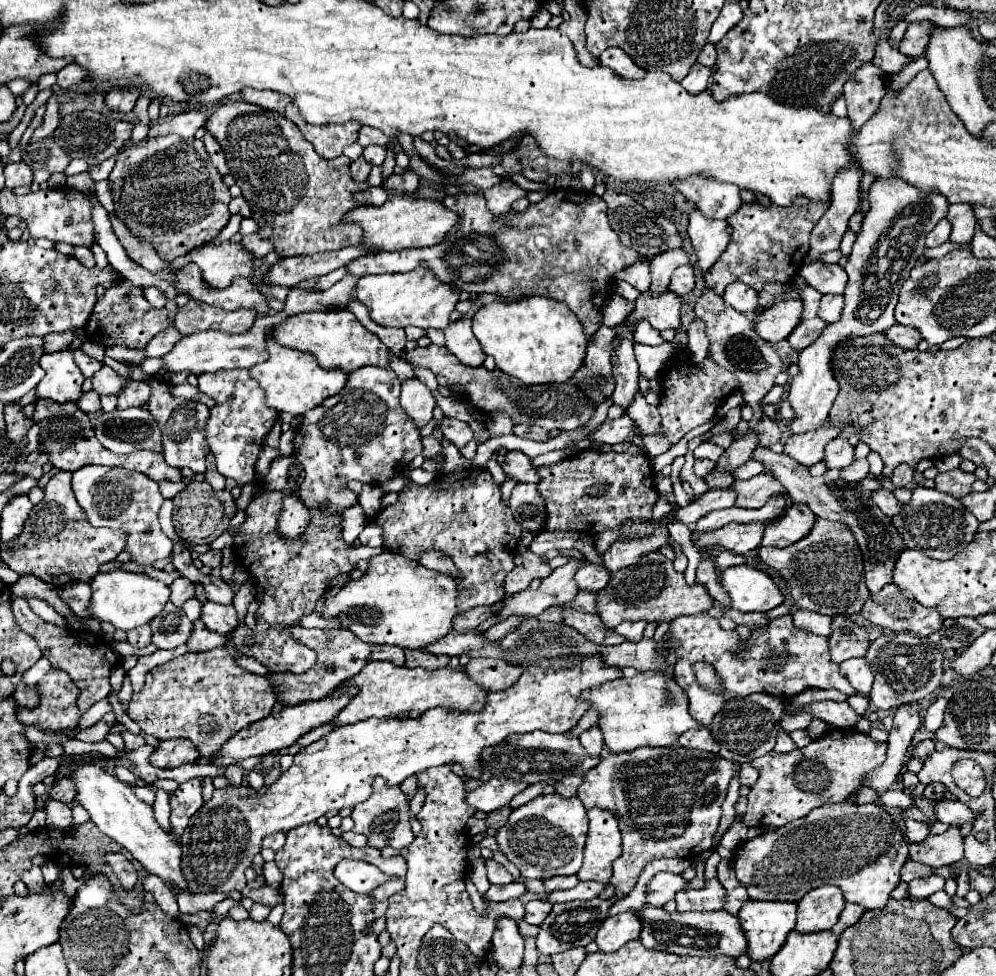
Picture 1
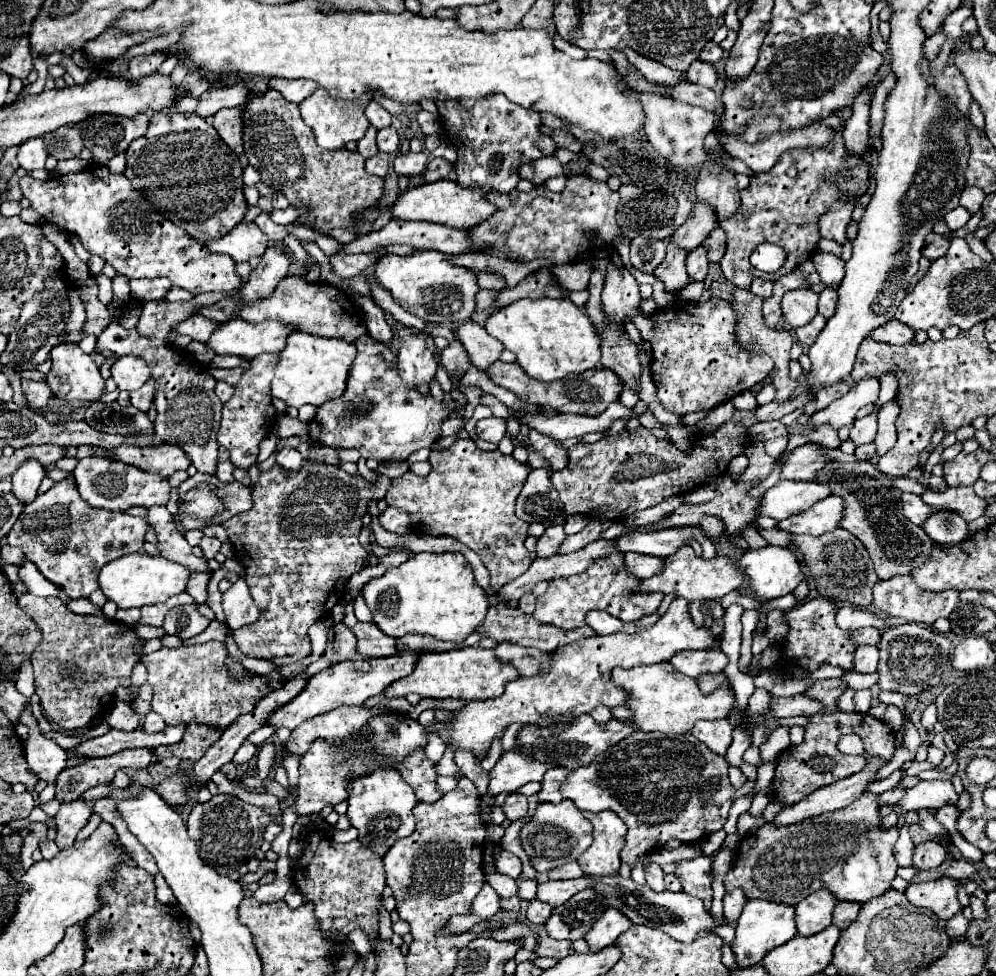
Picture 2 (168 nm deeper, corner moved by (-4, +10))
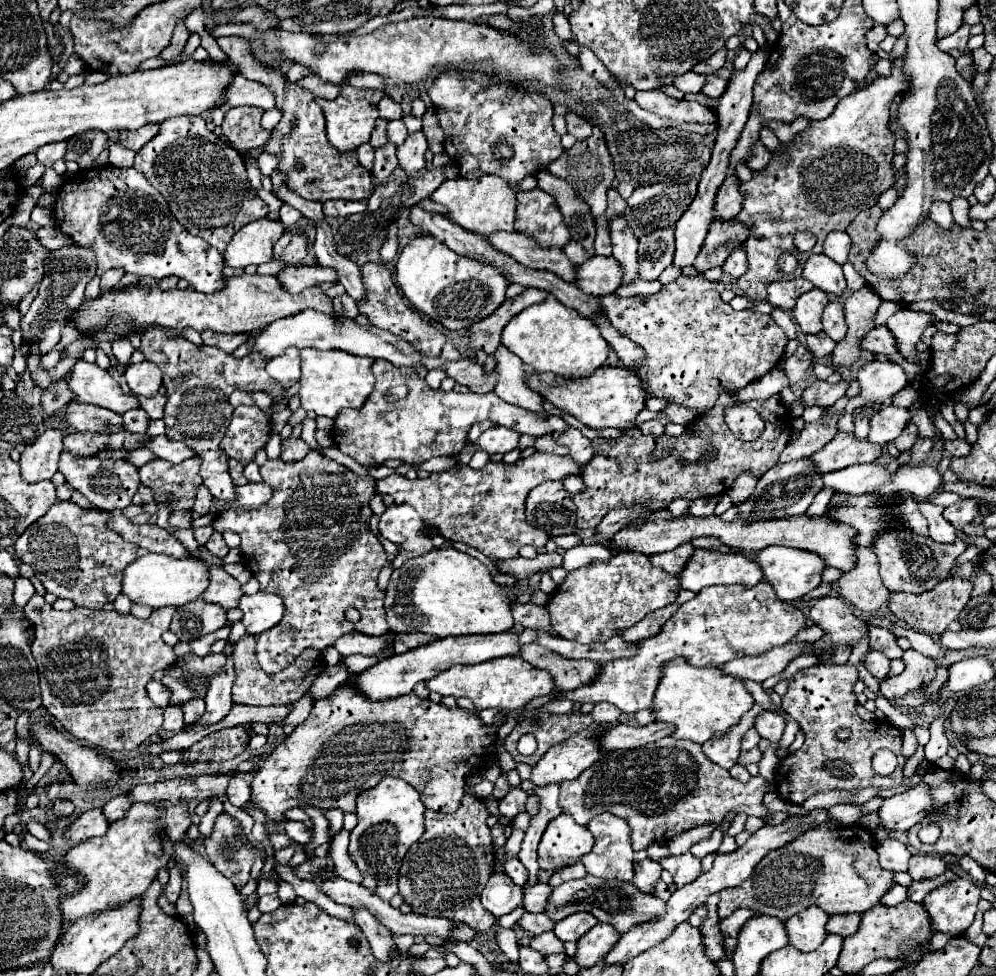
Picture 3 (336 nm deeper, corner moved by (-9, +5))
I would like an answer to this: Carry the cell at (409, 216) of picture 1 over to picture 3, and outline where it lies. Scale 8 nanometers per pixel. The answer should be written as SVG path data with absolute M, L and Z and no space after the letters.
M481 176L479 180L467 180L467 178L455 178L455 180L445 180L433 194L431 198L435 202L441 202L443 206L449 208L447 218L459 226L463 226L469 232L477 232L483 236L489 236L493 232L505 230L511 232L515 230L515 198L517 190L509 186L507 180L499 176Z

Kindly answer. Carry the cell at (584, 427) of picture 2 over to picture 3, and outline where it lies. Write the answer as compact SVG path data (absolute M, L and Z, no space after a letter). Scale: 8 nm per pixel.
M385 360L373 364L373 374L377 378L373 394L367 398L363 408L345 410L335 418L331 430L335 446L351 456L361 466L381 466L389 458L399 458L409 464L421 464L433 456L457 456L469 442L467 434L473 424L491 420L495 424L517 430L519 434L543 436L549 432L561 432L567 422L549 416L541 420L537 414L515 408L503 402L497 394L457 394L445 390L433 390L423 378L419 378L411 368L397 368Z

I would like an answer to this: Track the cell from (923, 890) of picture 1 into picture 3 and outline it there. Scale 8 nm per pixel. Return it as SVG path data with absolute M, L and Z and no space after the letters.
M965 876L931 890L923 900L931 918L931 932L943 932L951 938L963 936L975 918L979 898L979 886Z

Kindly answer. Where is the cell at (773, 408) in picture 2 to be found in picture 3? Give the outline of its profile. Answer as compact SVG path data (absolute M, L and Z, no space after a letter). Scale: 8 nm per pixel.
M851 378L849 380L839 380L837 384L829 384L829 382L823 382L823 380L815 380L811 386L805 388L805 392L803 392L801 398L803 398L805 406L817 404L821 408L829 408L841 396L845 396L849 384L851 384Z

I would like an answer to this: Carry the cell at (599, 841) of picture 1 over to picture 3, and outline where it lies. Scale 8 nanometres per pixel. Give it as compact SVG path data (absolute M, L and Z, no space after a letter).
M603 812L599 816L595 816L589 824L587 824L589 832L595 838L595 846L589 854L585 854L581 858L581 862L585 864L587 872L591 876L597 878L605 878L605 880L621 880L621 882L631 882L633 880L633 848L631 848L631 832L629 832L629 824L625 820L621 820L619 816L613 816L609 812Z

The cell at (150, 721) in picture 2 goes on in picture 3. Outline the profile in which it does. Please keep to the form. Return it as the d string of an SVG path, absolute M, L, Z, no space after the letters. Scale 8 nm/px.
M181 702L179 704L171 704L165 708L165 722L163 728L171 730L171 732L179 732L183 728L183 712L181 712Z

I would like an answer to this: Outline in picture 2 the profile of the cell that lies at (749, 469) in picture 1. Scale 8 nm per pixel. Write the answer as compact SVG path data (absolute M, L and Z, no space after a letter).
M786 437L770 439L770 441L766 441L766 453L768 453L768 455L772 455L772 457L778 457L778 455L782 455L782 453L784 453L786 445L788 445L788 439L786 439Z

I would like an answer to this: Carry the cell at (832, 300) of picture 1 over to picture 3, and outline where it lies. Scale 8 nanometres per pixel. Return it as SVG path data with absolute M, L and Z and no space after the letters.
M829 302L823 312L823 332L835 340L841 342L847 334L847 322L845 322L845 308L841 302Z

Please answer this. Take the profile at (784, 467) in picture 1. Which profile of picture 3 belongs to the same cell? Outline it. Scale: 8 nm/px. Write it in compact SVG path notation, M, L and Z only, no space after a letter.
M891 528L875 540L873 552L879 556L881 564L881 580L889 588L889 592L909 592L909 594L921 594L931 590L937 582L945 580L949 576L949 570L957 556L965 552L963 534L959 532L959 540L955 544L939 544L931 538L917 536L911 530L905 528Z

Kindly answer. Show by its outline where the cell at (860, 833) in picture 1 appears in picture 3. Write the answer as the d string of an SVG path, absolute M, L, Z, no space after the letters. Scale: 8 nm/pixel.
M825 822L819 830L809 830L795 842L769 852L741 886L721 890L719 918L727 918L737 908L757 908L755 904L759 904L759 914L779 920L787 920L809 906L819 906L829 916L849 912L863 914L879 904L879 898L891 884L893 872L879 866L875 840L867 830Z

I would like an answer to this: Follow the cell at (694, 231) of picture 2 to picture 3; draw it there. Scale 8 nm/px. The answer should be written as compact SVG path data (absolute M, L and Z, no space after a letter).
M727 176L723 186L717 192L717 200L715 200L715 216L729 220L733 216L737 216L741 212L743 204L743 196L739 190L739 178L737 176Z

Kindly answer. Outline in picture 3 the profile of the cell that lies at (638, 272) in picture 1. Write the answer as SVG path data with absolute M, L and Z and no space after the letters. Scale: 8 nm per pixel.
M661 228L639 240L639 276L655 280L671 262L675 254L673 228Z

